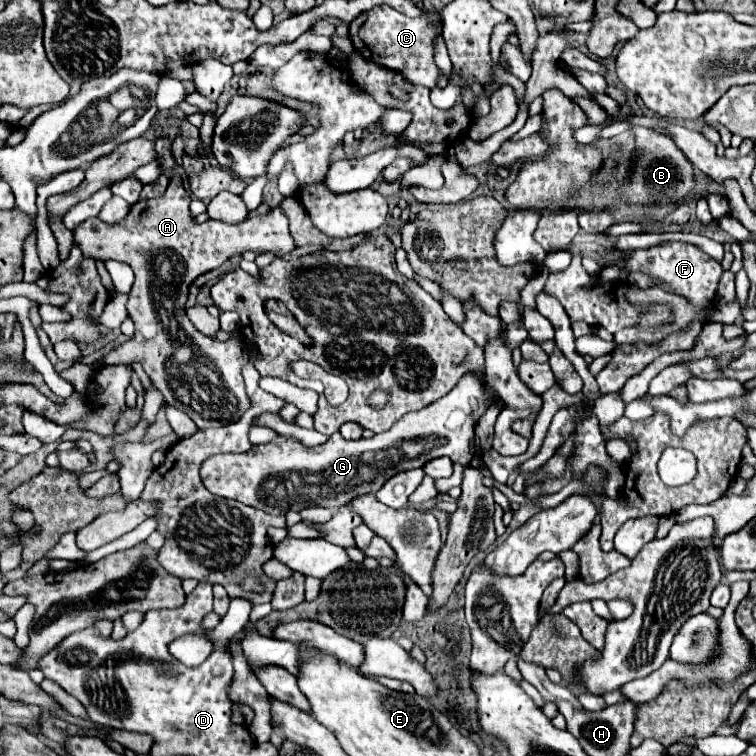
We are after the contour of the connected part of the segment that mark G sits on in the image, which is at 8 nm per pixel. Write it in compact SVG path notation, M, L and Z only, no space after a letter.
M468 372L446 396L422 410L404 414L390 430L372 438L344 440L340 432L334 432L324 444L306 448L292 438L280 436L280 440L254 446L244 454L214 454L202 464L200 476L216 496L244 502L274 516L290 510L300 512L308 506L340 508L354 496L378 492L396 472L420 468L432 458L448 456L453 463L469 464L474 457L474 427L488 404L488 384L480 374Z

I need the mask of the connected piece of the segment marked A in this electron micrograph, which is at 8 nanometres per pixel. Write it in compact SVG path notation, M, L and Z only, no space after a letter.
M174 176L164 196L138 200L130 214L116 226L104 224L100 218L82 222L74 230L74 242L82 248L84 256L126 262L136 274L126 304L136 326L134 338L108 352L104 364L138 362L162 392L164 400L186 412L194 424L204 430L232 424L252 406L242 378L242 366L248 362L248 346L238 340L220 342L200 334L184 310L188 286L196 276L222 266L230 256L248 250L254 254L272 252L286 256L294 250L296 242L290 234L288 218L278 206L268 214L256 214L232 226L218 220L194 224L188 204L190 194L182 186L180 176Z

